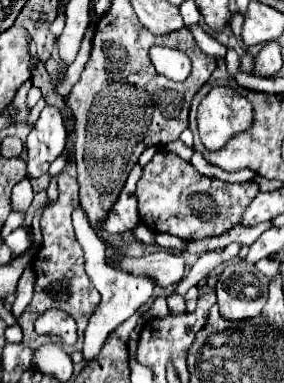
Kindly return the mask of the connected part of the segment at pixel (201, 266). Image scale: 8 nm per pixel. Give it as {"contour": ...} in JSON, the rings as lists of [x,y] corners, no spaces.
{"contour":[[[232,243],[232,245],[228,245],[226,249],[222,249],[222,251],[214,251],[214,253],[204,253],[198,261],[196,261],[196,265],[192,267],[192,271],[176,285],[176,293],[178,295],[186,295],[186,291],[190,289],[190,287],[194,287],[194,285],[198,285],[198,281],[202,281],[202,279],[206,279],[208,275],[210,275],[210,271],[216,267],[216,265],[220,265],[220,263],[226,263],[228,259],[232,259],[232,257],[236,257],[238,255],[238,251],[240,251],[240,243]]]}

